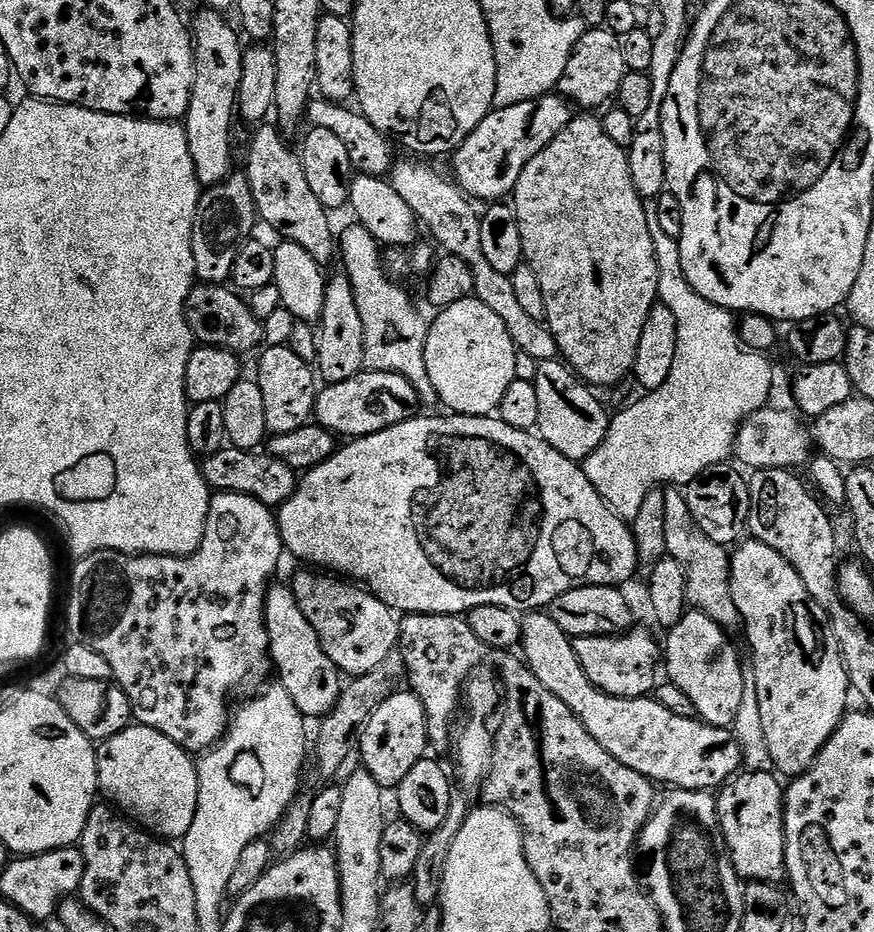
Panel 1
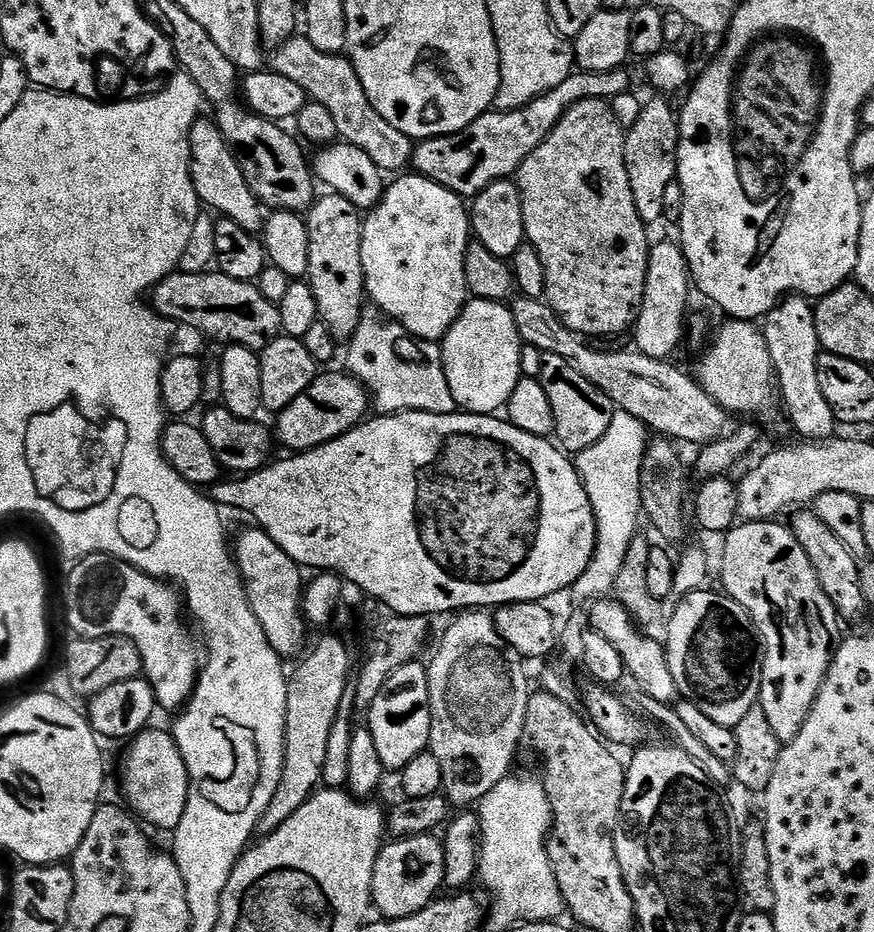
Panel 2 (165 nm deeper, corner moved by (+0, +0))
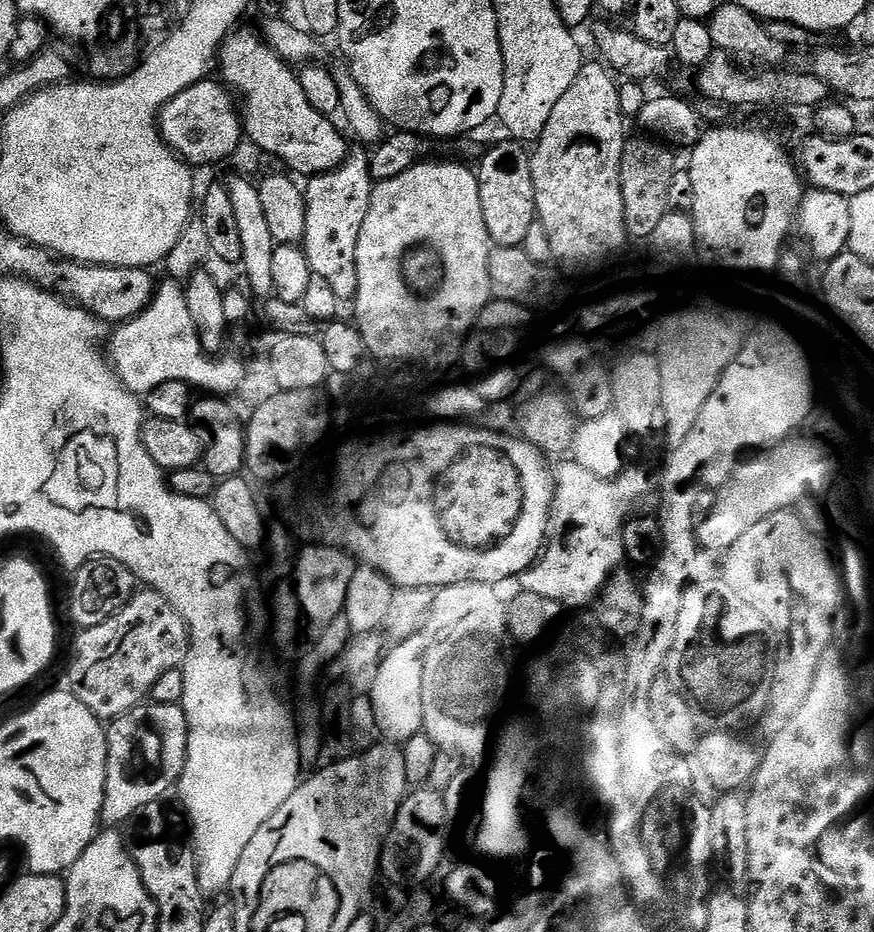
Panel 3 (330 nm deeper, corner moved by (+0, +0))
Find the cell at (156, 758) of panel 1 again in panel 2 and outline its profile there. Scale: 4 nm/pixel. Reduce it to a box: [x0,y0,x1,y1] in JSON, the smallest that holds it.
[122,728,189,832]

